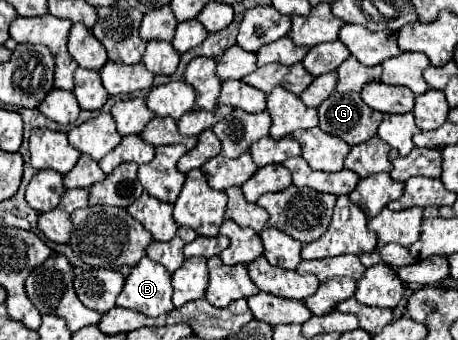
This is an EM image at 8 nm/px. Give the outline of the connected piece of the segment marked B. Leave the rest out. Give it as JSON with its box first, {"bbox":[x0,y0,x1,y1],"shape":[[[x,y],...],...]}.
{"bbox":[116,257,174,317],"shape":[[[142,257],[126,277],[116,305],[144,313],[148,317],[170,313],[174,309],[170,273],[160,263]]]}

